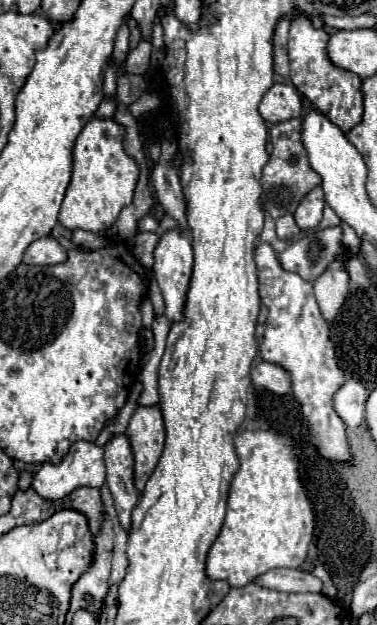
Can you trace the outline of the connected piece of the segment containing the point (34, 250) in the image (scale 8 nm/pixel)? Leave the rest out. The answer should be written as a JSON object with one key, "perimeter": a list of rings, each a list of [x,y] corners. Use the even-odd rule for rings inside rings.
{"perimeter":[[[39,238],[31,242],[23,254],[23,264],[59,264],[65,262],[65,248],[53,238]]]}

